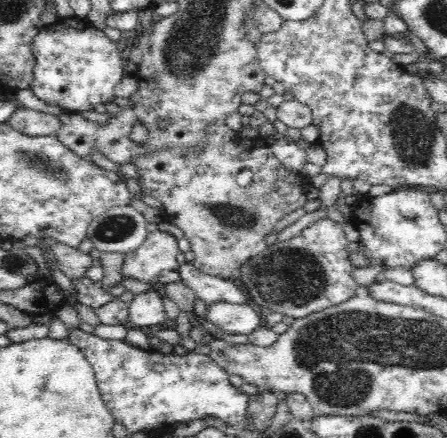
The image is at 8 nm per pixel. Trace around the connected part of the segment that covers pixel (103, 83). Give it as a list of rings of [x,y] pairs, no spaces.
[[[75,17],[59,19],[57,23],[46,26],[34,37],[31,52],[35,56],[33,93],[45,103],[57,105],[69,112],[89,111],[99,104],[106,104],[109,99],[115,97],[115,87],[125,75],[117,42],[87,19],[79,20]]]

